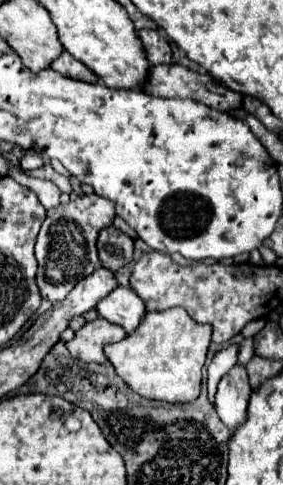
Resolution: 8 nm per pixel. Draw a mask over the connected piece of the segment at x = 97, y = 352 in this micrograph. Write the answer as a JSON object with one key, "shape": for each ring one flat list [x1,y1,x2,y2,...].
{"shape":[[98,317,90,323,86,323,72,341,66,343,68,351,84,361,84,363,106,363,106,355,104,355,104,345,108,343,116,343,122,341,128,333,122,331,122,327]]}

